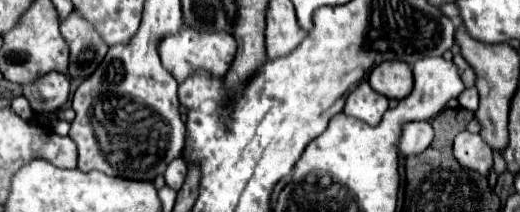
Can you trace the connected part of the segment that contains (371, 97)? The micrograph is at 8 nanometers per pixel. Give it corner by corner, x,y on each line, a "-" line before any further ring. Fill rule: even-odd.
364,81
350,93
344,113
360,121
366,121
368,125
378,125
386,109
388,109
388,97
374,91
370,83

